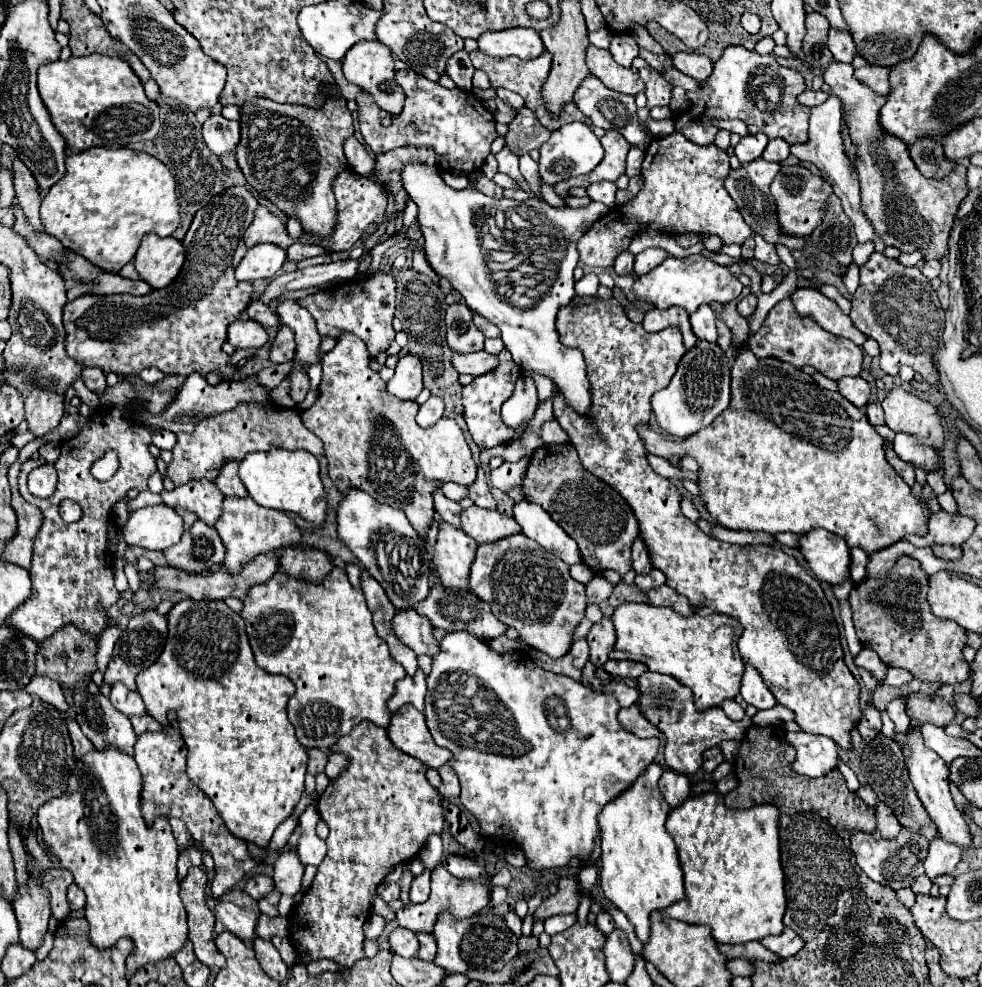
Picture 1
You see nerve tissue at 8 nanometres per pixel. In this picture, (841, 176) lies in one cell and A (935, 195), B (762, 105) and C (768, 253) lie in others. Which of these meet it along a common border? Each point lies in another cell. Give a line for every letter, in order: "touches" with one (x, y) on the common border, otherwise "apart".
A: touches (863, 212)
B: touches (807, 130)
C: apart

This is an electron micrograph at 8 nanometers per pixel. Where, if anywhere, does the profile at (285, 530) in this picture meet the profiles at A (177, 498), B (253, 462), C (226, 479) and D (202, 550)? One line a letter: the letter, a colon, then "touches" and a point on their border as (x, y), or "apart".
A: touches (220, 513)
B: touches (269, 507)
C: touches (237, 495)
D: touches (222, 544)

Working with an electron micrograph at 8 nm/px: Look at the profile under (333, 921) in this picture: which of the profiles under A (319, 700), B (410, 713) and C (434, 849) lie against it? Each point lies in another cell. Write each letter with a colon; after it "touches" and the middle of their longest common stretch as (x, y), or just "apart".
A: touches (355, 726)
B: touches (404, 751)
C: touches (425, 841)

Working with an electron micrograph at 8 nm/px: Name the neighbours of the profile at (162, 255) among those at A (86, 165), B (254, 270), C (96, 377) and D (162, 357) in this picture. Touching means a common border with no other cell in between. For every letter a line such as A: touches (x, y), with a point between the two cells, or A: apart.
A: touches (146, 235)
B: apart
C: apart
D: touches (180, 269)

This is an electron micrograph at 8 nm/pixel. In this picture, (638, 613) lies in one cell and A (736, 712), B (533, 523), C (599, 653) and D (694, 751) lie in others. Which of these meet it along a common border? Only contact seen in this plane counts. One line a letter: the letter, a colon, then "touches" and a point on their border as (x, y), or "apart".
A: touches (726, 699)
B: apart
C: touches (614, 637)
D: touches (687, 687)

